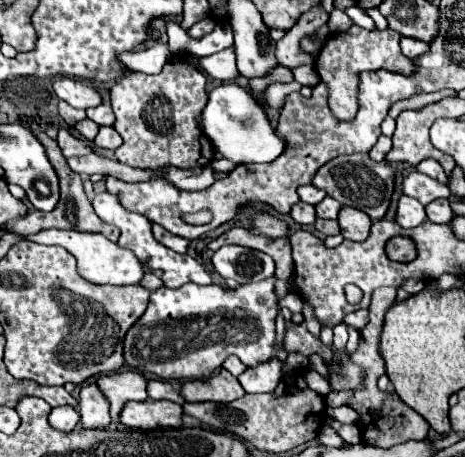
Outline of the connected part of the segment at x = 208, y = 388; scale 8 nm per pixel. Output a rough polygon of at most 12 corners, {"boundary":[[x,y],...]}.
{"boundary":[[227,369],[187,381],[179,395],[189,403],[229,403],[245,391]]}

